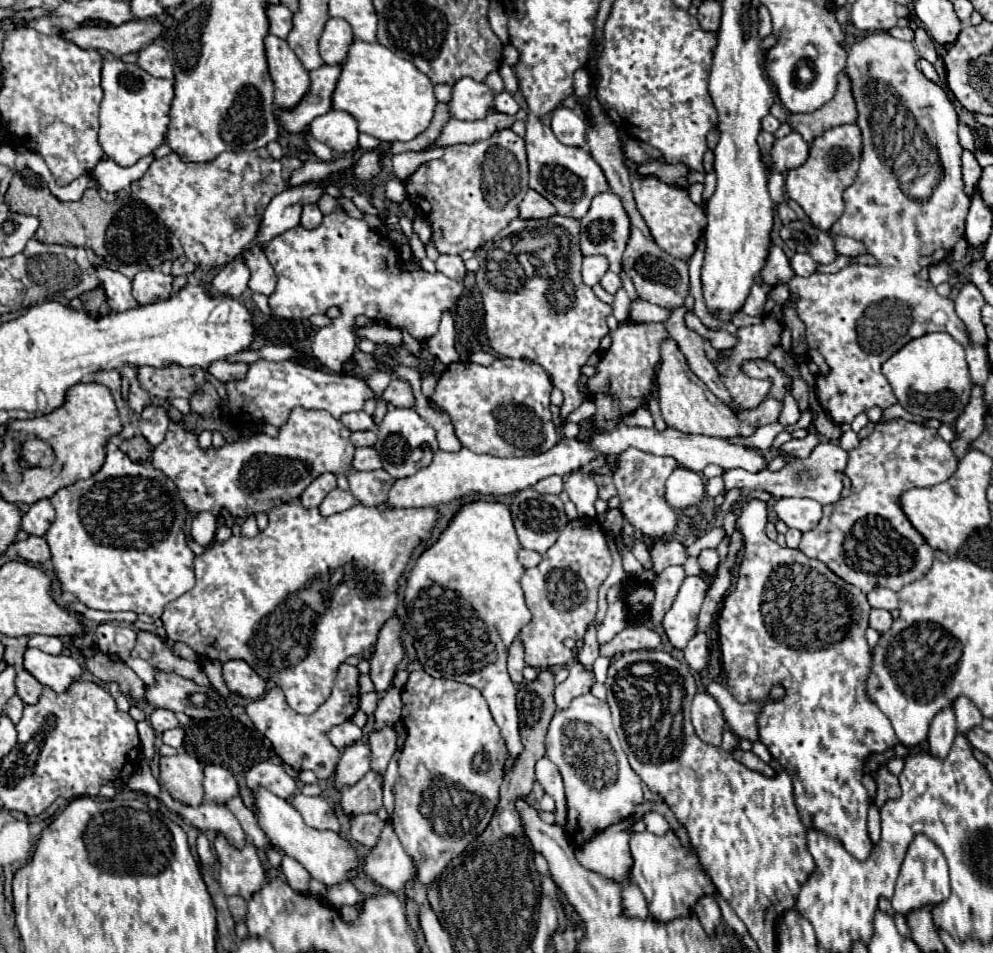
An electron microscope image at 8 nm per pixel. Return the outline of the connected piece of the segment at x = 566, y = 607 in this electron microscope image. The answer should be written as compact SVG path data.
M575 519L569 521L569 525L563 529L559 539L543 553L543 561L533 567L525 569L525 575L521 579L527 607L533 613L531 621L521 629L521 639L525 643L525 663L537 669L549 669L557 665L565 665L573 653L563 645L565 637L571 637L575 641L581 641L587 625L595 619L597 613L597 589L607 579L611 571L611 553L605 543L605 531L595 519Z

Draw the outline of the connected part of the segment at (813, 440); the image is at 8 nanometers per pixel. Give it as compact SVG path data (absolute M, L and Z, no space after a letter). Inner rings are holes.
M809 433L805 439L791 439L787 443L783 443L779 447L779 453L783 455L793 455L793 457L799 457L799 459L805 459L809 457L809 453L819 445L819 435L815 433Z

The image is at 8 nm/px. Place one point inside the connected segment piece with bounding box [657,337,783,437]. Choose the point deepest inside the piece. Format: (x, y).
(686, 405)

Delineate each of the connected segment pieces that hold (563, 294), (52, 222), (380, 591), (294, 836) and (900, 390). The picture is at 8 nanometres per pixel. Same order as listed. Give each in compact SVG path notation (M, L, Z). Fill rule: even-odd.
M551 215L547 219L515 219L511 221L501 233L497 233L491 241L487 241L481 249L477 249L477 259L481 263L479 271L475 273L477 275L477 289L481 291L483 295L483 309L485 309L485 331L487 331L487 337L489 337L489 345L497 351L499 357L515 357L515 359L523 359L523 357L529 357L533 359L535 363L539 363L543 369L547 369L551 373L551 381L555 387L559 387L563 391L563 405L561 405L561 419L565 419L571 411L575 411L585 395L581 395L579 391L579 377L581 377L581 367L587 363L589 355L595 353L599 349L599 343L601 339L609 333L609 327L607 327L607 315L613 313L613 307L603 303L601 299L595 297L593 289L587 287L583 281L581 281L581 251L579 251L579 221L577 219L571 219L571 217L565 217L565 215Z
M27 167L13 175L5 201L15 213L33 215L39 219L35 239L39 239L41 243L89 247L99 259L109 265L115 265L117 261L123 265L147 263L149 267L159 267L161 263L173 259L171 233L145 203L133 199L117 199L113 203L107 203L95 189L87 189L83 193L83 199L77 203L59 201L51 195L41 175L33 173Z
M285 503L281 507L275 507L269 511L269 525L265 531L257 533L253 539L247 539L243 535L233 535L229 541L225 543L213 543L213 547L207 547L207 551L199 557L195 557L195 577L197 583L191 591L187 591L185 595L181 595L179 599L167 603L165 611L163 611L163 627L167 631L167 637L173 641L183 641L187 643L199 657L203 659L215 659L219 663L225 663L229 659L241 659L247 665L251 665L259 677L263 677L265 681L273 681L277 683L291 709L295 709L297 713L309 715L313 711L319 709L319 705L329 697L333 683L335 683L335 675L339 665L351 657L351 655L361 655L363 651L371 649L377 641L379 629L383 627L383 623L395 613L397 609L397 581L413 553L413 549L417 547L419 541L427 539L431 535L433 523L439 519L439 513L435 507L425 507L425 509L393 509L389 505L377 505L377 507L363 507L363 505L353 505L351 509L339 513L339 515L329 515L323 517L319 513L319 509L305 509L299 503Z
M265 787L255 789L255 817L259 827L265 831L269 841L273 843L275 849L279 849L283 855L289 855L297 859L313 879L329 885L337 885L343 879L349 879L355 875L355 869L359 867L359 855L353 849L349 841L345 841L341 835L333 831L317 831L301 819L299 811L285 799L273 795Z
M927 333L911 339L883 363L883 375L887 377L899 405L925 419L939 419L941 423L953 425L969 403L971 381L965 349L947 333Z

